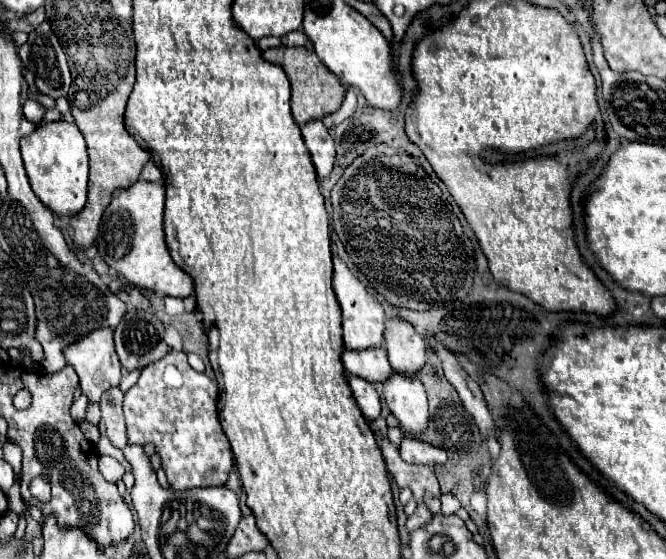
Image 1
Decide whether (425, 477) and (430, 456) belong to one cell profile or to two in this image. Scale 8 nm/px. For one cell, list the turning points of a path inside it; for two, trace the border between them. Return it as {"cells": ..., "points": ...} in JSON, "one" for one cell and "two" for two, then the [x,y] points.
{"cells":"two","points":[[399,449],[400,455],[402,456],[402,459],[405,462],[414,465],[425,465],[426,467],[434,467]]}

